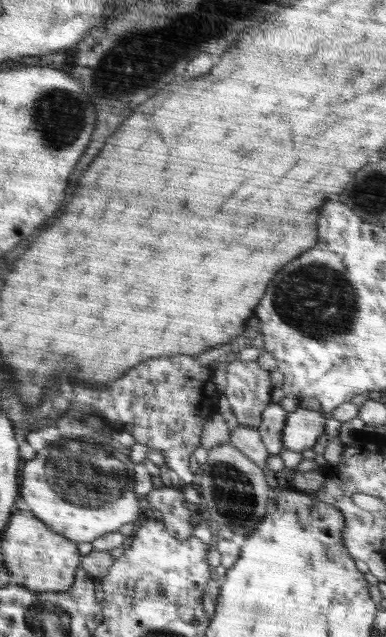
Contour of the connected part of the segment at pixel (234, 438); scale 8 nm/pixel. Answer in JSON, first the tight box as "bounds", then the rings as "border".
{"bounds":[227,424,273,474],"border":[[[239,424],[231,433],[227,443],[239,449],[251,461],[263,468],[267,474],[273,473],[273,471],[269,472],[265,469],[265,463],[270,454],[267,452],[257,428]]]}

